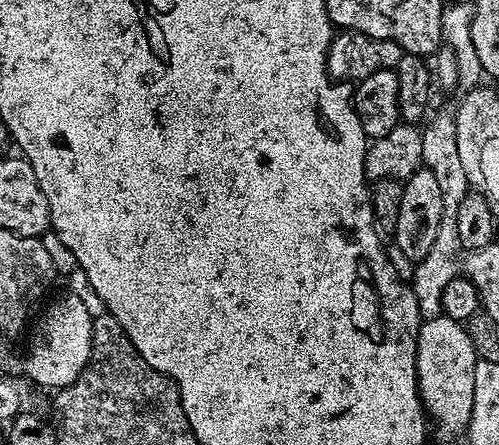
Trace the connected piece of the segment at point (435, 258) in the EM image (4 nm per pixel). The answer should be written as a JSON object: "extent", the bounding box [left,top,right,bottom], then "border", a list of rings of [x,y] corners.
{"extent":[409,111,471,320],"border":[[[452,111],[437,113],[429,129],[425,128],[422,131],[422,160],[422,165],[428,168],[437,178],[437,182],[440,183],[442,216],[441,223],[437,228],[436,241],[433,242],[429,254],[414,265],[415,270],[413,276],[409,278],[409,283],[414,297],[417,298],[420,319],[432,320],[442,315],[440,310],[441,291],[445,290],[445,285],[451,278],[459,274],[457,260],[463,247],[458,237],[457,212],[461,202],[471,190],[457,149],[456,122]]]}

